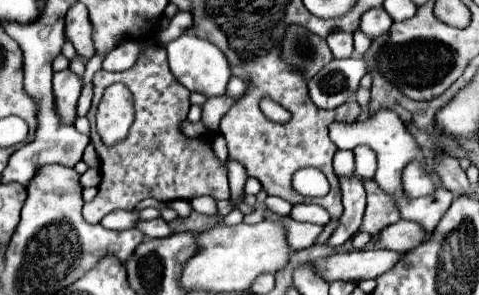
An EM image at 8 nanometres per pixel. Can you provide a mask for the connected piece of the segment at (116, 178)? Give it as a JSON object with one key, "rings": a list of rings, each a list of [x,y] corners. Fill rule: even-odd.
{"rings":[[[164,45],[146,47],[132,69],[126,69],[122,73],[98,71],[94,75],[94,99],[86,117],[92,125],[92,143],[100,157],[102,183],[98,187],[98,195],[84,205],[84,219],[88,223],[100,223],[102,217],[112,211],[134,211],[138,201],[146,197],[154,197],[158,201],[174,201],[200,197],[190,193],[206,193],[214,199],[230,199],[226,167],[218,161],[210,143],[206,139],[190,139],[180,129],[182,121],[188,115],[188,109],[190,91],[174,81],[174,75],[166,65]],[[112,83],[124,83],[132,91],[136,119],[126,139],[106,147],[94,125],[100,97]]]}

